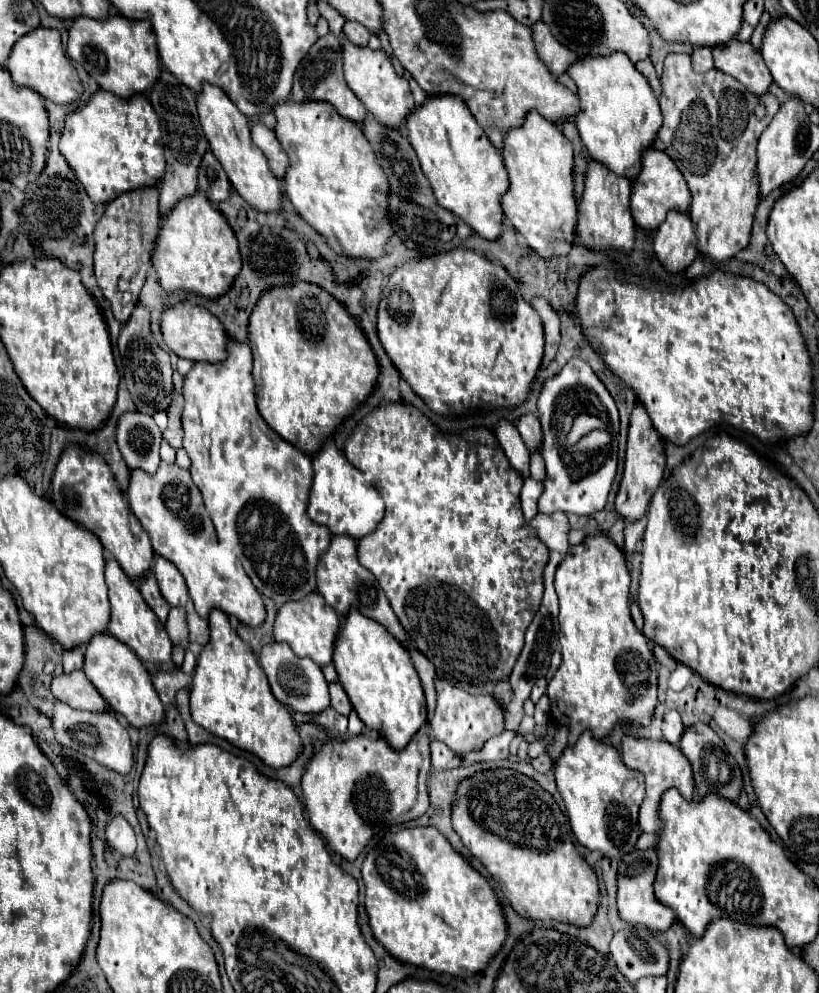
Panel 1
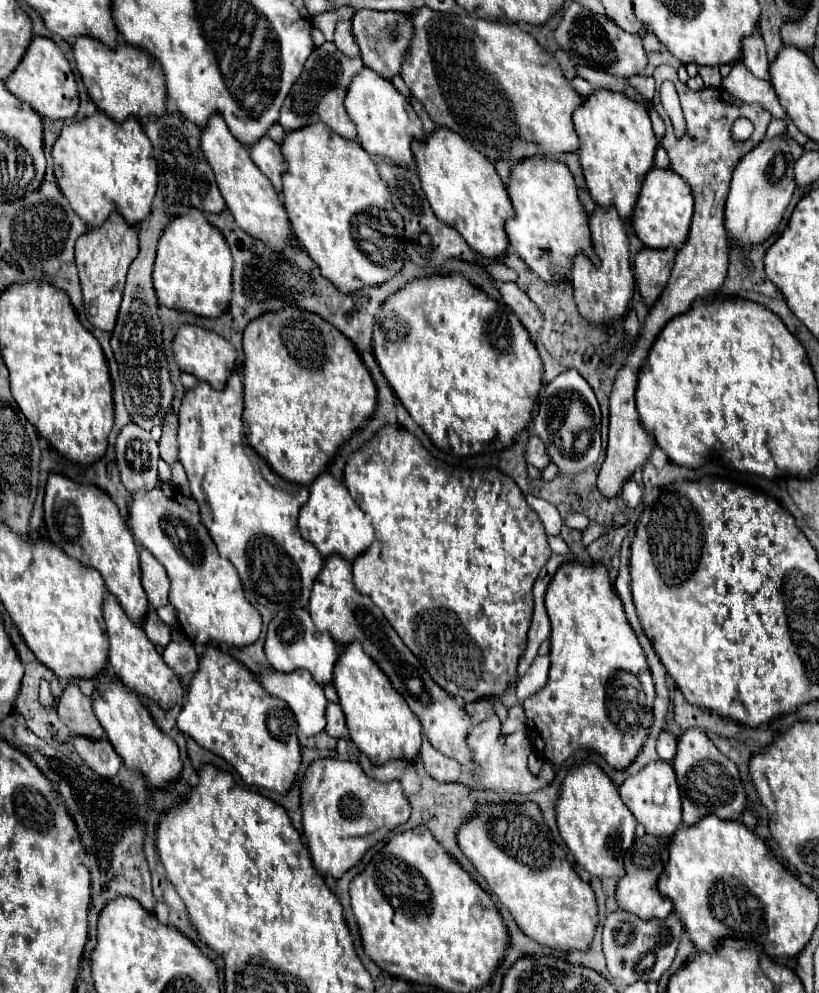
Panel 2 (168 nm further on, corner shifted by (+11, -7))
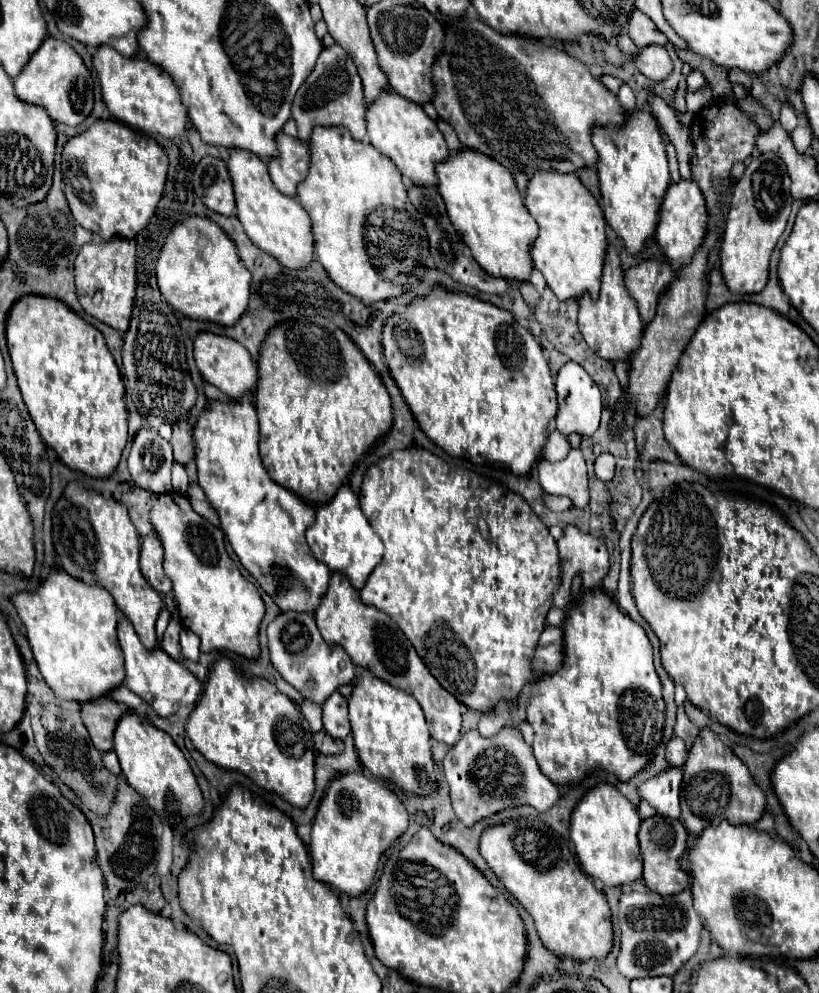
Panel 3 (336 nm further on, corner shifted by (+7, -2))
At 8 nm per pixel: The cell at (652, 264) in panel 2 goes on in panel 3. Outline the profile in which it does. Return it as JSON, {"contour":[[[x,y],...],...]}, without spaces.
{"contour":[[[644,259],[630,267],[624,275],[628,293],[638,301],[640,317],[650,321],[656,315],[656,299],[664,287],[672,281],[672,267],[662,259]]]}

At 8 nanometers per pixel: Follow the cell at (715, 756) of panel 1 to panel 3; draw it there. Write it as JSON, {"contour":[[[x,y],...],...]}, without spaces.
{"contour":[[[702,727],[688,759],[684,763],[684,781],[680,789],[682,823],[690,835],[698,835],[704,827],[716,825],[722,819],[732,825],[752,825],[756,823],[766,807],[766,797],[762,789],[754,783],[748,767],[726,747],[720,737],[710,729]]]}

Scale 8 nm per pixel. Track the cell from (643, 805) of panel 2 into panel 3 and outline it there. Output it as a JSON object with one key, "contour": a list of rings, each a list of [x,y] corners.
{"contour":[[[668,767],[658,775],[650,777],[638,787],[638,795],[646,799],[658,815],[680,819],[680,783],[682,783],[682,769]]]}

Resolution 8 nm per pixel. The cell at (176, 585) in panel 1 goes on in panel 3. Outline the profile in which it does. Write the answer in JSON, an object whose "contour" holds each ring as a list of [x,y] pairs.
{"contour":[[[148,535],[142,541],[142,551],[140,551],[140,569],[144,579],[162,595],[172,591],[170,579],[164,575],[162,569],[162,547],[156,535]]]}

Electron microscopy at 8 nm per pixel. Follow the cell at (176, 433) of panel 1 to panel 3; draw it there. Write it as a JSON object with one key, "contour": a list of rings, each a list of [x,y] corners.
{"contour":[[[178,419],[172,425],[172,439],[170,439],[172,451],[174,451],[174,459],[182,465],[190,463],[194,459],[194,445],[192,445],[192,427],[188,425],[188,421]]]}

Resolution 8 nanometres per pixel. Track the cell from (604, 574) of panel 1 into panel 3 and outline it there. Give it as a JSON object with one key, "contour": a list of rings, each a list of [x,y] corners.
{"contour":[[[574,577],[572,581],[572,603],[568,605],[568,617],[562,625],[562,633],[564,633],[564,661],[562,661],[562,667],[548,675],[548,677],[542,677],[538,681],[532,683],[532,697],[530,697],[530,703],[526,707],[526,719],[528,723],[532,725],[534,729],[534,757],[542,769],[544,775],[548,775],[548,779],[552,779],[554,783],[580,783],[586,773],[594,767],[602,767],[604,771],[610,771],[614,773],[620,781],[628,781],[636,771],[644,769],[656,755],[658,751],[658,745],[660,745],[660,739],[662,739],[662,725],[664,725],[664,701],[662,701],[662,685],[660,685],[660,679],[654,671],[654,661],[652,661],[652,645],[650,645],[650,639],[644,631],[642,625],[638,623],[632,623],[632,619],[620,611],[620,607],[616,605],[616,601],[612,597],[606,595],[606,591],[602,589],[592,589],[592,591],[582,591],[582,577]]]}

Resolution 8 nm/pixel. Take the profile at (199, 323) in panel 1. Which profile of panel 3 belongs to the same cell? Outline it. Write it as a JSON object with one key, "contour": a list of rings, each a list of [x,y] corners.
{"contour":[[[208,331],[198,333],[194,339],[194,361],[196,361],[196,367],[200,369],[202,377],[208,383],[216,385],[230,399],[240,399],[242,395],[254,391],[256,377],[258,377],[256,363],[250,357],[250,353],[240,343],[236,343],[234,339],[224,337],[224,335],[214,335]]]}

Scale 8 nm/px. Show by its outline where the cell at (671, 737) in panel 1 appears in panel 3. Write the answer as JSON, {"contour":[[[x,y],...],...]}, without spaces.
{"contour":[[[672,737],[666,743],[666,761],[670,767],[682,767],[686,761],[688,753],[686,753],[686,745],[680,737]]]}

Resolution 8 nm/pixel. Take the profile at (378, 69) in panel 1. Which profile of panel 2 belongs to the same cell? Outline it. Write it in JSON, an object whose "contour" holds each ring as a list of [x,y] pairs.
{"contour":[[[364,68],[354,80],[344,100],[348,116],[354,120],[358,128],[358,142],[360,146],[376,158],[386,158],[392,164],[400,166],[414,166],[414,154],[410,150],[412,142],[422,142],[426,138],[422,130],[422,122],[414,112],[412,104],[392,86],[392,82],[384,80],[376,72]]]}

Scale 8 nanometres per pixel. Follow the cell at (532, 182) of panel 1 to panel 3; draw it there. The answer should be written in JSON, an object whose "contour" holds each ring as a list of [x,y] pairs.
{"contour":[[[538,171],[526,187],[524,205],[538,223],[538,237],[532,243],[532,263],[542,271],[548,287],[558,299],[578,299],[586,291],[592,299],[600,295],[602,265],[606,255],[606,221],[598,201],[574,173]]]}

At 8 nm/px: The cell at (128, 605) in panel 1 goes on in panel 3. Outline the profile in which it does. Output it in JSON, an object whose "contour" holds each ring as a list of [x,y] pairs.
{"contour":[[[120,617],[118,621],[118,641],[124,651],[124,685],[136,695],[140,695],[160,717],[174,715],[180,707],[194,705],[198,701],[202,693],[202,683],[184,667],[184,663],[178,663],[176,659],[166,655],[160,647],[146,649],[126,617]]]}

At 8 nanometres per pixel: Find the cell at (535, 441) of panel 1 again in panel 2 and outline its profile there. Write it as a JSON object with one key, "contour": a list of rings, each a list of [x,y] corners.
{"contour":[[[530,436],[528,446],[526,446],[526,460],[528,460],[528,464],[532,464],[540,470],[548,466],[550,456],[548,456],[548,450],[546,450],[544,442],[538,436]]]}

